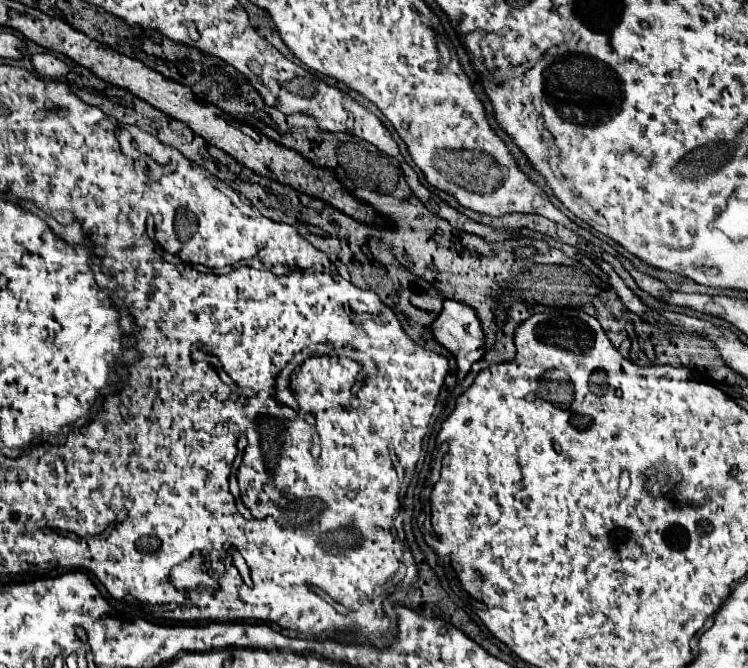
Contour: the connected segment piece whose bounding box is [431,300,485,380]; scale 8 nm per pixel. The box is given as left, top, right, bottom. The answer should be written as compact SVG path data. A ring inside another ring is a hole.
M453 300L443 302L443 310L431 324L431 334L437 344L447 348L457 360L457 378L463 380L473 362L485 354L481 340L481 322L471 308Z

